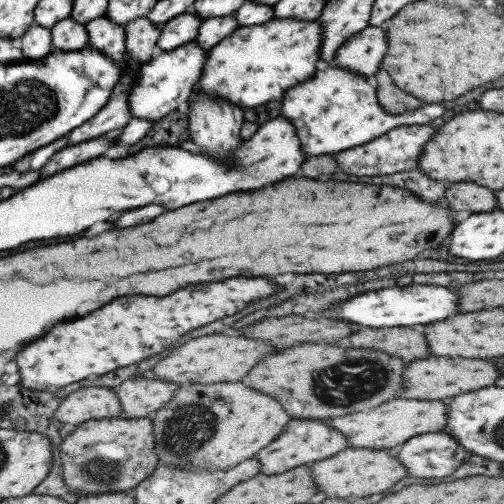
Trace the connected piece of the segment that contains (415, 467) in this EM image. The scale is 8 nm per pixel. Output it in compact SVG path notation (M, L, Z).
M440 430L415 435L398 445L394 452L407 474L417 478L449 476L465 458L463 446Z

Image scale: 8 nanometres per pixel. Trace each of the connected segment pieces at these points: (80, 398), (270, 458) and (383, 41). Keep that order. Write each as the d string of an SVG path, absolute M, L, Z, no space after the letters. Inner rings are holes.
M79 388L64 396L53 418L76 425L85 420L112 419L121 416L119 402L111 390Z
M290 420L286 424L287 428L279 433L266 447L257 451L257 460L261 464L261 474L275 474L275 472L285 472L289 468L301 466L301 464L309 464L327 456L337 454L339 450L345 448L345 440L343 436L339 436L339 432L335 432L333 428L327 428L325 424L317 422L317 420Z
M367 26L356 32L335 50L329 65L369 76L379 68L381 58L387 52L387 34L383 26Z

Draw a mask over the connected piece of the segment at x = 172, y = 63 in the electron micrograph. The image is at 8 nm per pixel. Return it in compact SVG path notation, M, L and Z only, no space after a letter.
M191 40L169 52L157 51L146 63L139 65L137 75L127 95L129 115L133 118L154 122L163 118L170 111L182 108L191 98L195 83L201 77L207 52L199 48L195 40Z

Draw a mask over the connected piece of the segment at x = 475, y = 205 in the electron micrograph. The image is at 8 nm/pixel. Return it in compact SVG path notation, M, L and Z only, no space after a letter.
M459 182L459 184L451 184L445 192L449 206L453 210L467 210L471 213L491 212L498 210L495 203L495 195L493 190L477 186L473 182Z

